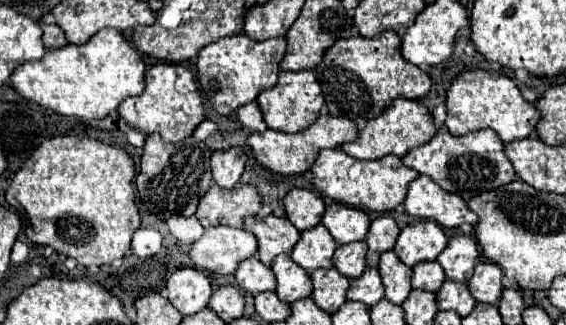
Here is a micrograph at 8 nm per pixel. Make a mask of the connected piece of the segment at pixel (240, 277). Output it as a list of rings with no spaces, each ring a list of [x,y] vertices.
[[[248,257],[240,263],[236,271],[238,285],[248,293],[262,293],[262,291],[276,291],[276,275],[270,267],[260,263],[258,257]]]

